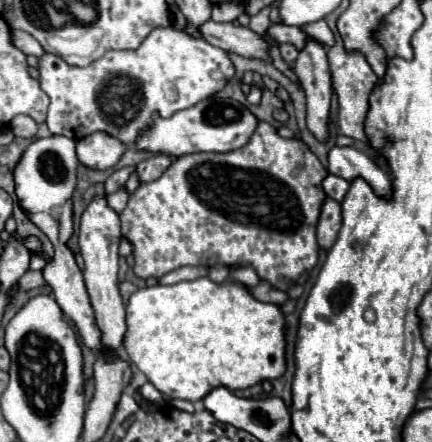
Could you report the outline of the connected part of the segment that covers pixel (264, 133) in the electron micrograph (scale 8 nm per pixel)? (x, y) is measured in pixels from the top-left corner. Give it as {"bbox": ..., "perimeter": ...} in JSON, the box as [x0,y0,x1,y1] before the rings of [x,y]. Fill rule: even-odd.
{"bbox":[120,122,326,290],"perimeter":[[[260,122],[250,142],[232,152],[194,152],[176,158],[170,168],[154,182],[140,184],[130,196],[128,206],[120,214],[122,236],[134,248],[134,272],[140,278],[162,278],[164,274],[182,266],[252,266],[258,276],[278,290],[290,290],[304,278],[318,262],[316,222],[324,200],[320,188],[326,168],[308,150],[308,146],[294,138],[282,138],[278,130]]]}

